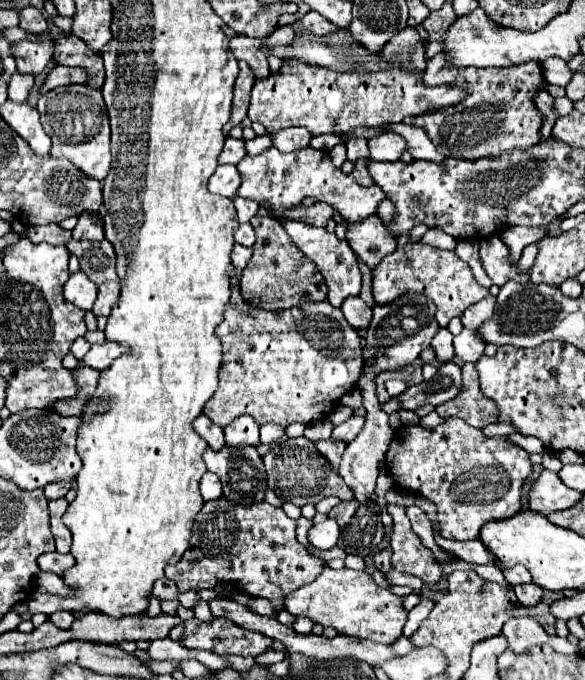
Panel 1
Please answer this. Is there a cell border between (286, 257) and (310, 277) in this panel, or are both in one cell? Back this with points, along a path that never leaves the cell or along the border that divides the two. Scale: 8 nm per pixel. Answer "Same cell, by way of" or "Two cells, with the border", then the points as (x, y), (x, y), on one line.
Same cell, by way of (288, 277)

